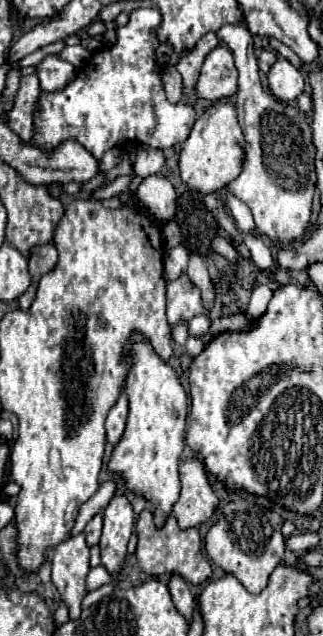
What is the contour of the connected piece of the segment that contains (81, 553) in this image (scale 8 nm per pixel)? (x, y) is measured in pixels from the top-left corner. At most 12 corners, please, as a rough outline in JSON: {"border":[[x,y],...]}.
{"border":[[84,535],[54,549],[52,583],[70,609],[82,611],[90,549]]}

